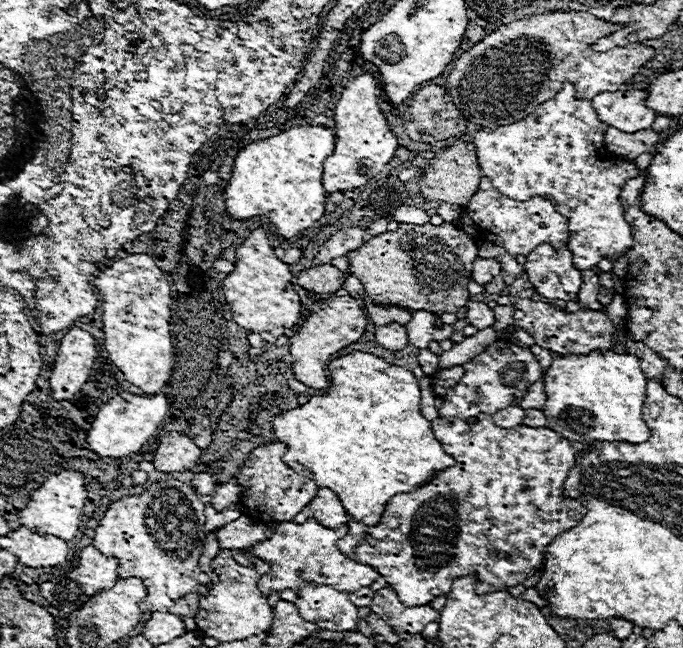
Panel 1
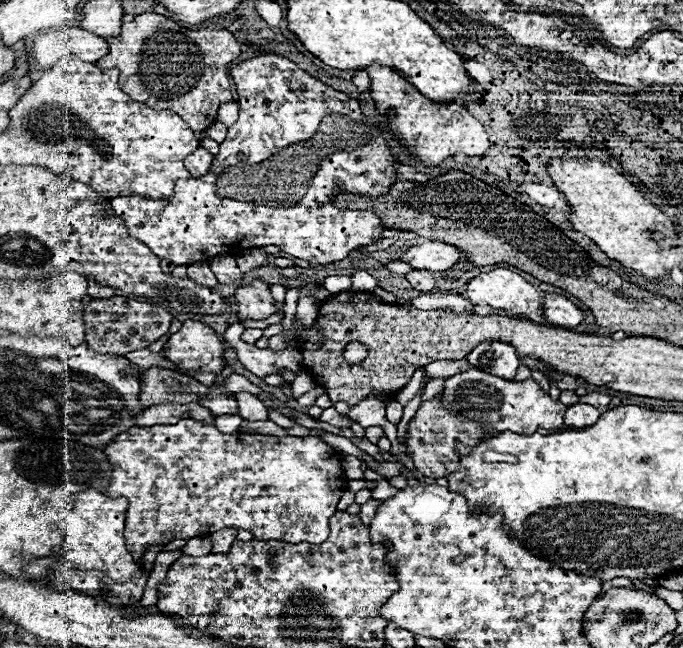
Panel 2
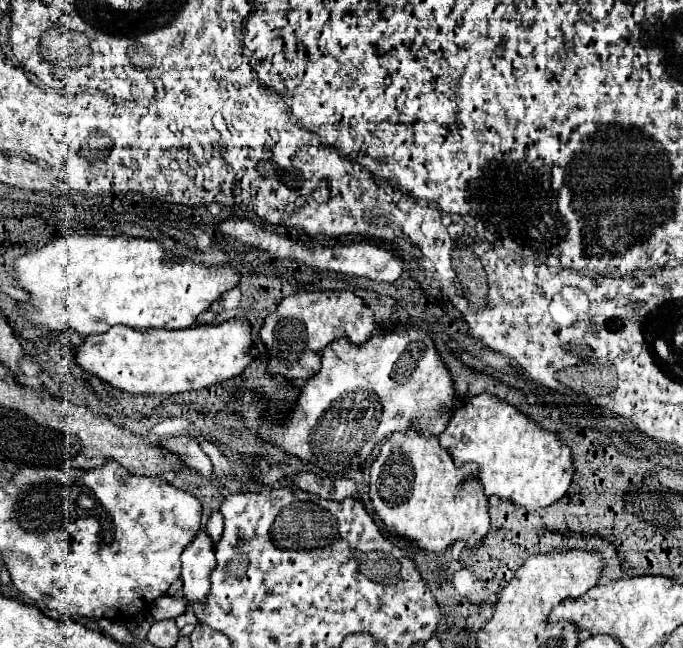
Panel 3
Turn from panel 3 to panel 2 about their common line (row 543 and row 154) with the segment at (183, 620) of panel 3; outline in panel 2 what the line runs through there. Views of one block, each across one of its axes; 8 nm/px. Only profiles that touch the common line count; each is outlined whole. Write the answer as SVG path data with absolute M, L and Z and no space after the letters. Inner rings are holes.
M200 146L200 148L198 148L196 152L192 152L184 162L186 162L186 168L188 168L190 176L196 178L196 176L208 174L208 170L210 170L210 166L212 166L212 160L214 160L214 156Z

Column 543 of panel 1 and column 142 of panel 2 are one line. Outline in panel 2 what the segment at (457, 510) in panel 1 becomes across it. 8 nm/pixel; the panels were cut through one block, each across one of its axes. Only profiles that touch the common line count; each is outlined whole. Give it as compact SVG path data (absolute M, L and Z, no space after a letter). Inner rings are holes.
M184 418L178 424L156 424L150 428L130 428L126 432L122 432L120 436L116 436L110 444L106 444L102 448L102 452L106 454L106 460L112 464L112 476L110 482L104 490L106 496L118 498L124 496L128 498L128 512L126 512L126 544L128 550L132 552L134 560L142 560L142 554L146 552L146 546L164 546L172 540L184 538L204 538L210 536L212 532L218 532L222 528L236 528L236 530L250 530L254 532L256 540L282 540L282 542L290 542L290 544L300 544L300 542L310 542L310 544L322 544L328 534L330 534L330 516L336 512L336 504L340 500L340 496L346 488L346 474L340 466L342 456L338 452L334 452L328 444L324 444L318 436L286 436L286 438L278 438L278 436L264 436L264 434L244 434L244 432L232 432L232 434L224 434L220 432L214 424L204 424L192 418Z

